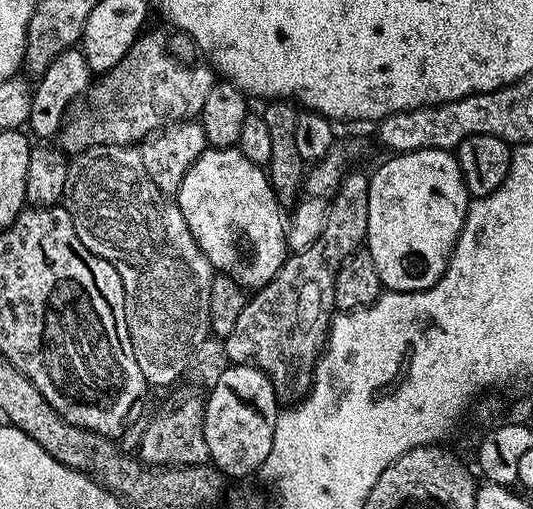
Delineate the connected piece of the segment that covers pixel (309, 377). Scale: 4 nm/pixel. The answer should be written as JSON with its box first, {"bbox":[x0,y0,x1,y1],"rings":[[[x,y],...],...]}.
{"bbox":[224,174,369,406],"rings":[[[349,174],[328,201],[329,213],[323,234],[301,252],[293,252],[281,269],[263,287],[256,289],[246,299],[243,314],[235,322],[235,330],[224,337],[226,358],[235,364],[251,364],[265,372],[275,390],[278,401],[285,406],[296,406],[309,394],[313,386],[313,372],[321,359],[329,339],[329,326],[335,315],[335,278],[342,262],[365,244],[367,234],[367,202],[369,201],[369,176]]]}

